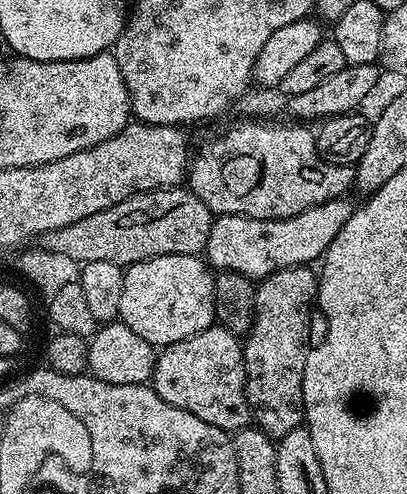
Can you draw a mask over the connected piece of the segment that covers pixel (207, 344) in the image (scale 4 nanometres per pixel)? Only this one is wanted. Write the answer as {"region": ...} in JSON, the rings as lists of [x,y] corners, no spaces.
{"region":[[[213,326],[190,338],[182,338],[182,342],[161,347],[150,386],[163,400],[170,402],[170,406],[178,406],[178,410],[186,410],[194,414],[194,418],[202,418],[202,422],[210,422],[210,426],[218,426],[226,433],[234,434],[240,428],[249,427],[253,423],[252,408],[246,394],[244,349],[238,337],[225,328]]]}

